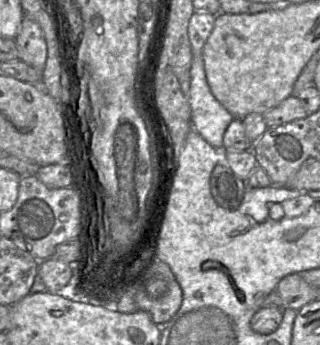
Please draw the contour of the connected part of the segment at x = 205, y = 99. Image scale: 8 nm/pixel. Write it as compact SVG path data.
M193 56L190 68L189 104L192 129L217 150L223 149L223 135L234 116L213 96L201 56Z

